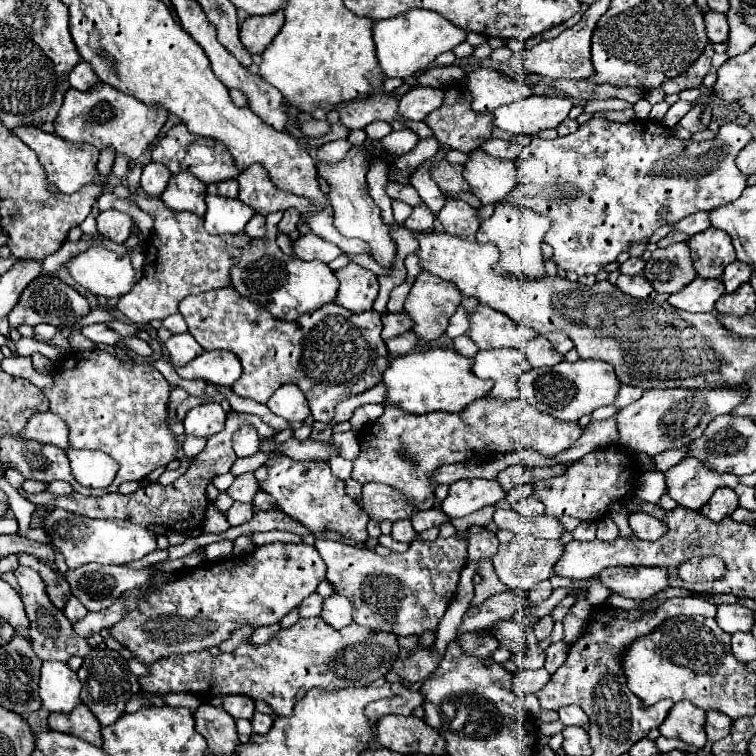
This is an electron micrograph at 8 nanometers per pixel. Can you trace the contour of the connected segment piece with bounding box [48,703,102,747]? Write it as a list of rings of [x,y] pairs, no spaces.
[[[82,703],[78,705],[78,709],[74,709],[70,713],[50,713],[48,729],[80,737],[94,747],[102,747],[100,725],[98,725],[96,717]]]

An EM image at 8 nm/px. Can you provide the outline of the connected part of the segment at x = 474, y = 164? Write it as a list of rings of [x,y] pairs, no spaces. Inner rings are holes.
[[[474,149],[464,163],[464,179],[482,205],[502,201],[518,183],[518,169],[514,161],[490,157],[482,149]]]

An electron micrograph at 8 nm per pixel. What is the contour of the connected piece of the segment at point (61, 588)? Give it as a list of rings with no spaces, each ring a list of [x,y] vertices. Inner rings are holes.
[[[20,555],[20,565],[26,565],[26,567],[32,567],[34,571],[38,571],[38,575],[42,577],[42,581],[46,585],[46,593],[48,593],[52,605],[58,609],[64,609],[64,605],[70,597],[70,585],[66,585],[64,575],[58,573],[56,569],[52,569],[42,559],[36,559],[32,555]]]

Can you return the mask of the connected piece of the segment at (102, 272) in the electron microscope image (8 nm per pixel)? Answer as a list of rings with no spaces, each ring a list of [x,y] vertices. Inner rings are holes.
[[[90,247],[64,263],[70,277],[94,295],[122,297],[134,285],[134,269],[128,255],[116,255],[102,247]]]

